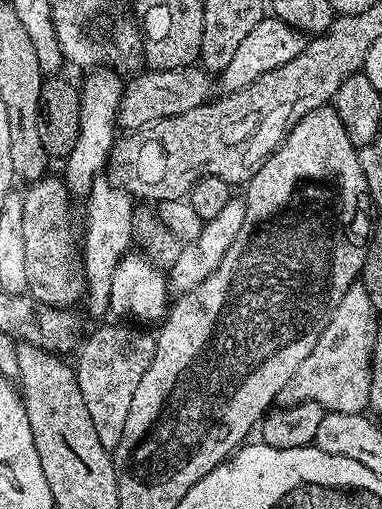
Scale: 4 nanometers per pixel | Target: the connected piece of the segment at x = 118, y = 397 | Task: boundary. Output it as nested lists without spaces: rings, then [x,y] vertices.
[[[122,321],[114,322],[118,323],[98,327],[95,331],[93,328],[83,338],[76,351],[76,356],[78,355],[76,374],[80,393],[84,393],[84,405],[98,407],[94,409],[98,421],[96,431],[100,431],[96,433],[96,437],[104,439],[104,449],[109,452],[113,452],[114,449],[112,439],[124,434],[124,421],[128,421],[128,409],[132,409],[132,397],[136,394],[136,385],[140,385],[140,377],[144,377],[156,353],[155,336],[151,332],[150,335],[146,332],[149,330],[138,325],[127,325]]]

